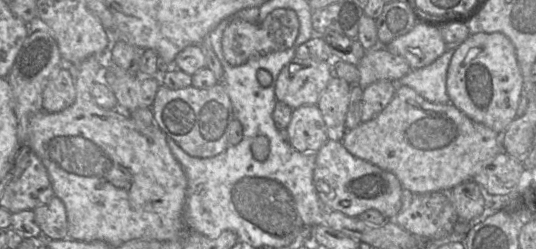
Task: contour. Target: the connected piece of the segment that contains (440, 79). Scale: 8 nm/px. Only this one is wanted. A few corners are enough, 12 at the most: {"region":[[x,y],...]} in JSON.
{"region":[[456,47],[412,69],[397,87],[411,87],[432,103],[451,103],[447,72]]}

